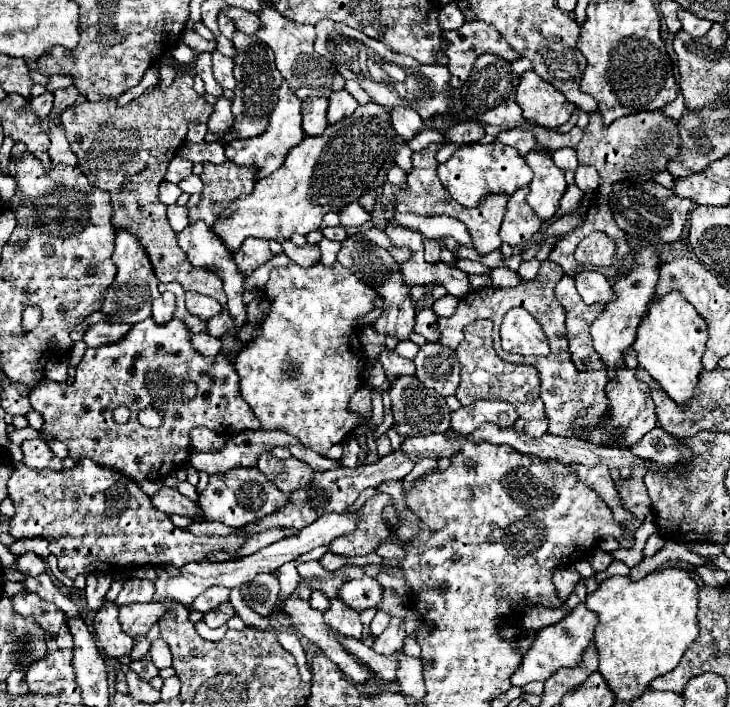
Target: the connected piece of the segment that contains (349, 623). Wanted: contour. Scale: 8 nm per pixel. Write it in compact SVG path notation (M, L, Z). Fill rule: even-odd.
M332 600L330 610L324 612L324 622L344 638L356 638L356 640L362 638L360 614L342 600Z

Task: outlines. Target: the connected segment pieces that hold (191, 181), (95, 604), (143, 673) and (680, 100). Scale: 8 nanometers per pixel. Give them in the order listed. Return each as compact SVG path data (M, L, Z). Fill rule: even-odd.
M188 176L188 178L184 178L180 184L180 190L182 192L186 192L186 194L200 194L202 192L202 180L198 178L198 176Z
M92 572L92 574L88 574L88 580L86 580L86 588L84 588L84 592L86 592L86 602L88 602L88 608L92 610L92 612L98 612L102 606L104 606L104 596L106 596L106 592L108 592L108 588L110 588L110 576L108 574L104 574L104 572Z
M144 654L140 660L132 660L132 662L130 662L130 668L136 670L142 680L148 680L148 682L150 682L154 676L158 676L158 668L156 668L154 662L150 660L150 654Z
M678 96L672 104L664 106L660 112L662 112L664 116L668 116L670 120L678 120L684 112L688 112L688 108L686 108L686 104L684 104L684 96Z

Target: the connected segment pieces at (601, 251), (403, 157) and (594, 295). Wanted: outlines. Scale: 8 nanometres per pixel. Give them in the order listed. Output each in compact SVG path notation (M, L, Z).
M592 232L578 244L574 256L582 264L608 266L614 264L614 244L602 232Z
M404 144L400 150L398 150L398 154L396 154L396 164L402 168L402 170L406 170L406 172L410 172L410 162L412 162L412 150L408 148L408 144Z
M582 270L578 272L578 276L574 278L578 294L582 296L584 302L592 304L592 302L600 302L606 304L614 292L612 292L612 284L600 274L600 272L592 272L592 270Z

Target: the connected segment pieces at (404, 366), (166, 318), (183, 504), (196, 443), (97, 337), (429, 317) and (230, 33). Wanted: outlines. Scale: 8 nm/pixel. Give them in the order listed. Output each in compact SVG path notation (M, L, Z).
M382 350L382 354L380 354L378 360L380 360L380 364L384 366L386 376L388 376L390 382L392 382L396 376L400 376L400 372L412 372L412 374L416 372L412 360L402 358L402 356L398 356L396 352L392 352L392 350Z
M164 292L160 298L156 298L152 302L152 318L156 324L168 324L172 320L176 302L174 302L174 294L172 292Z
M162 486L154 496L152 496L152 506L160 508L164 514L182 514L182 516L192 516L198 518L198 506L182 496L176 488Z
M194 428L190 432L190 444L196 452L210 452L210 442L226 442L222 436L218 436L216 432L208 430L208 428Z
M108 322L92 324L90 330L84 334L84 342L90 348L114 344L114 342L120 342L130 332L130 328L132 324L108 324Z
M430 308L418 310L416 324L414 324L414 332L418 332L420 336L424 336L428 342L438 342L438 338L440 338L438 316Z
M220 12L218 14L218 28L220 28L220 32L226 36L226 38L234 38L234 32L236 32L236 26L234 26L234 22L232 22L232 18L228 18L224 12Z

